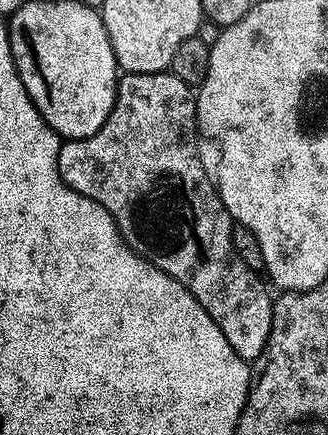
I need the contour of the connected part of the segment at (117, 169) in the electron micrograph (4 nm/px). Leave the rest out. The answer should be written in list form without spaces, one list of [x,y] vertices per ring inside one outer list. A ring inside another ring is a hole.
[[[170,70],[121,75],[110,118],[106,118],[98,134],[81,140],[64,140],[56,161],[66,186],[106,206],[121,238],[142,258],[170,274],[170,278],[182,282],[182,286],[198,298],[202,310],[218,322],[218,330],[226,334],[226,342],[234,346],[234,354],[238,354],[238,358],[255,362],[264,353],[272,329],[274,296],[268,293],[269,285],[262,279],[261,273],[250,270],[250,266],[246,266],[246,262],[242,262],[242,258],[238,258],[232,250],[232,215],[226,210],[200,161],[193,85],[182,82],[182,78]]]

